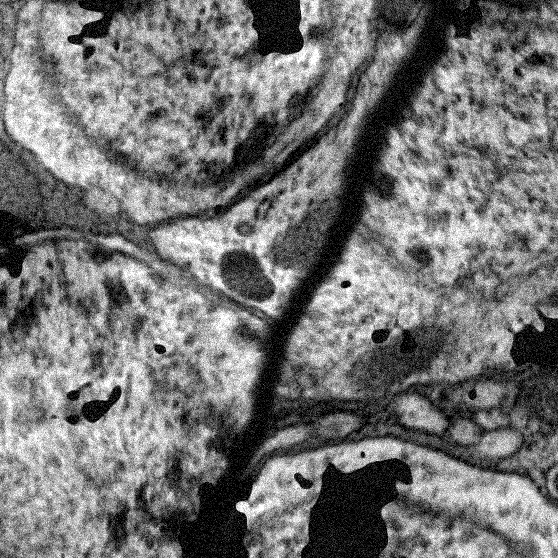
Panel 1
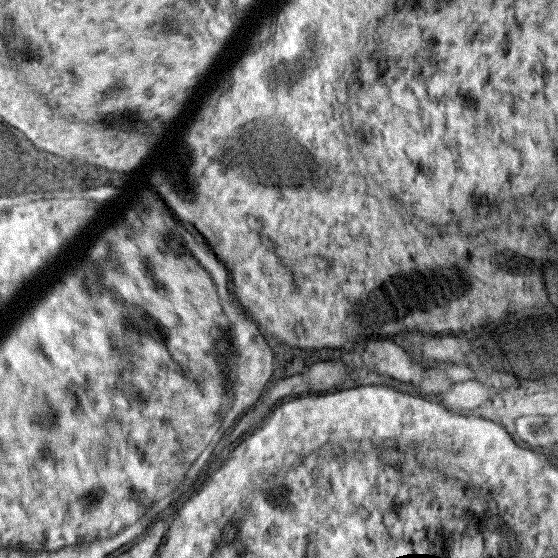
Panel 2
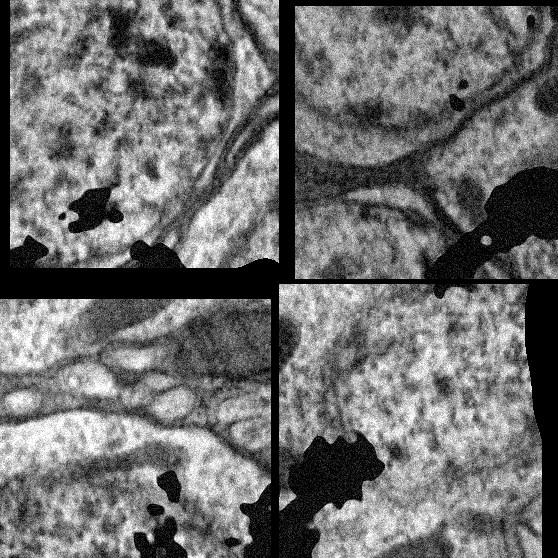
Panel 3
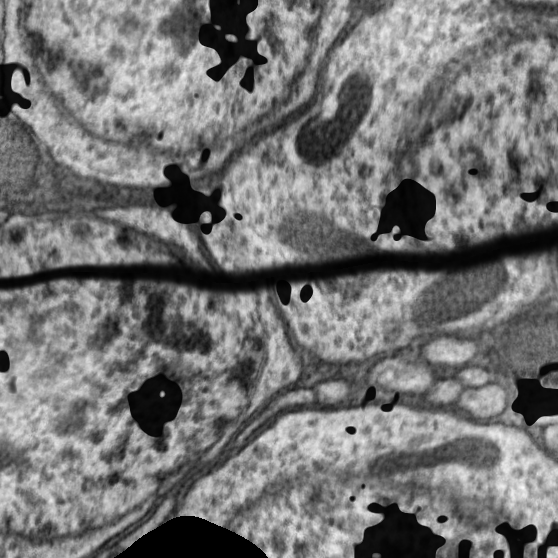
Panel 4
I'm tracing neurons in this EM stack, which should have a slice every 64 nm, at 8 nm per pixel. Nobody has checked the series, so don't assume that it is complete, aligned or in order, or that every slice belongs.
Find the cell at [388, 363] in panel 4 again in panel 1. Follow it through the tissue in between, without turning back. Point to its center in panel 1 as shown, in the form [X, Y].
[415, 412]

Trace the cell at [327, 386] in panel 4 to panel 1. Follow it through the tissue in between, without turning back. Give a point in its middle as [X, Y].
[335, 425]

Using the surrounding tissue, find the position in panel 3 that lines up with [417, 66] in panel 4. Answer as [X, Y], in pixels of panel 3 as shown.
[341, 311]

